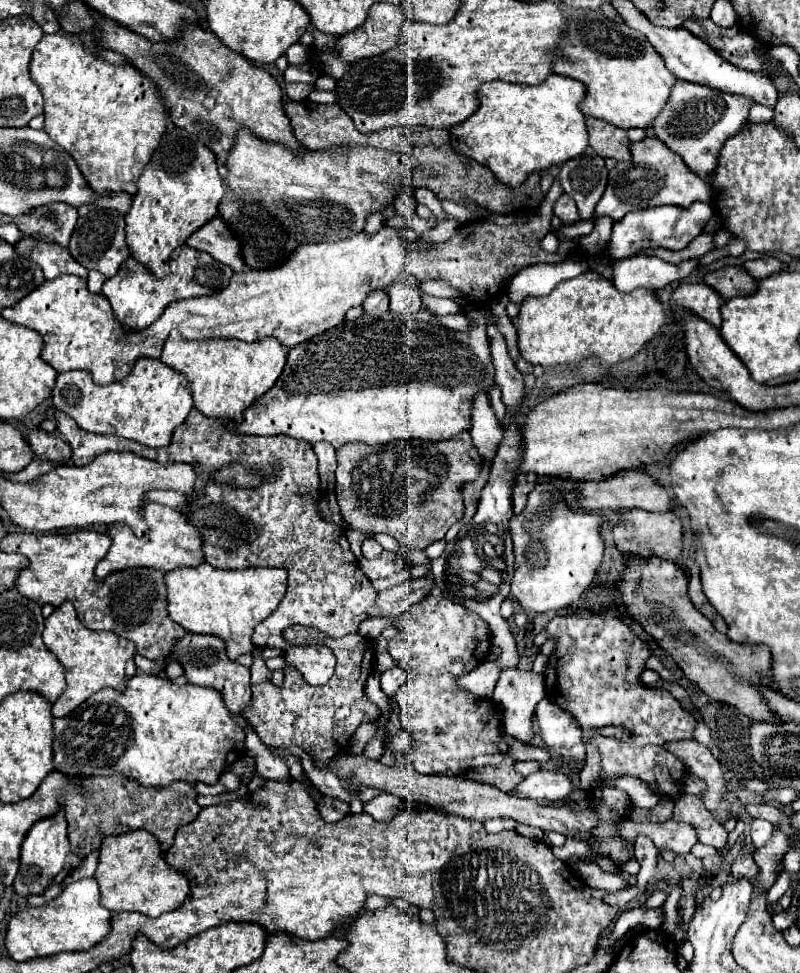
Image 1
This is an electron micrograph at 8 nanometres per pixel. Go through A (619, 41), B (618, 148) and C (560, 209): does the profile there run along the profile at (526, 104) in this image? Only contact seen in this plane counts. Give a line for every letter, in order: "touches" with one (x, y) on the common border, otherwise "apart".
A: touches (579, 82)
B: touches (587, 132)
C: apart

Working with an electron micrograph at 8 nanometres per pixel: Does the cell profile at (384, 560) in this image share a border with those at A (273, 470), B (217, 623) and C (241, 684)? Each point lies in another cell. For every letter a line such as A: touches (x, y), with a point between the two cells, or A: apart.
A: touches (363, 572)
B: apart
C: apart

